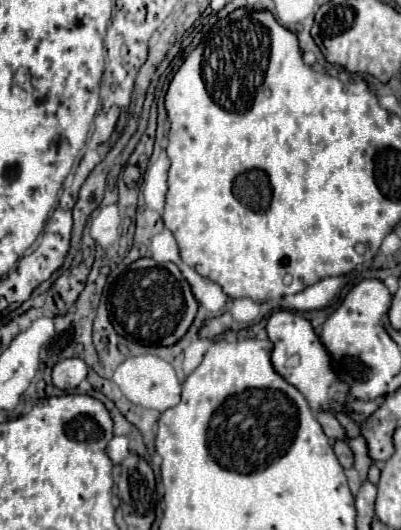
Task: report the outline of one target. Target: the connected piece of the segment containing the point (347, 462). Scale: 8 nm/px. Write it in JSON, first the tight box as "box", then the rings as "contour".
{"box":[334,441,354,469],"contour":[[[344,441],[334,443],[334,453],[336,453],[336,457],[338,457],[338,461],[344,469],[350,469],[354,465],[354,455],[352,455],[350,447]]]}

